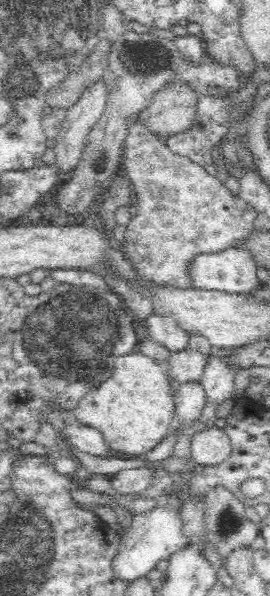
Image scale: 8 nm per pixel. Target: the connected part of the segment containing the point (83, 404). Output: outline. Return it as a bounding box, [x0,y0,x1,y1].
[74,351,174,457]

